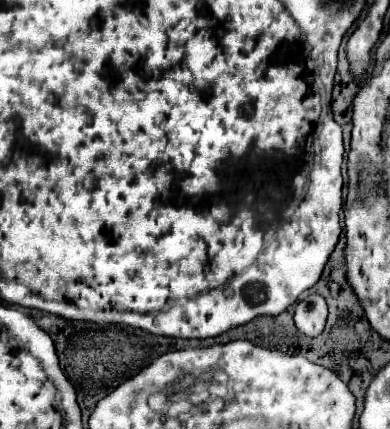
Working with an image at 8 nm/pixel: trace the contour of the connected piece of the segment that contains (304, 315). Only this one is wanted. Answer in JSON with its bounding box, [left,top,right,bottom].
[294,294,328,338]

